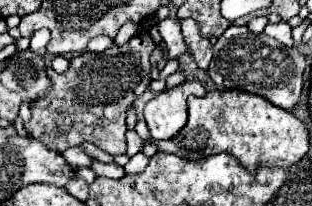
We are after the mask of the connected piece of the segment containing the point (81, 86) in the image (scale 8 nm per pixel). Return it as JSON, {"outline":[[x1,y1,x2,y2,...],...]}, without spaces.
{"outline":[[138,33,124,47,114,45,104,53,80,53,78,57,72,57,64,75,48,69,48,77,54,81,54,91,32,103,32,117,24,127,32,133,34,139,42,141,48,149,58,153,80,145,82,141,90,141,110,155,124,153,126,115,138,97,138,87,144,81,152,81,150,55,154,47,156,43,148,33]]}

